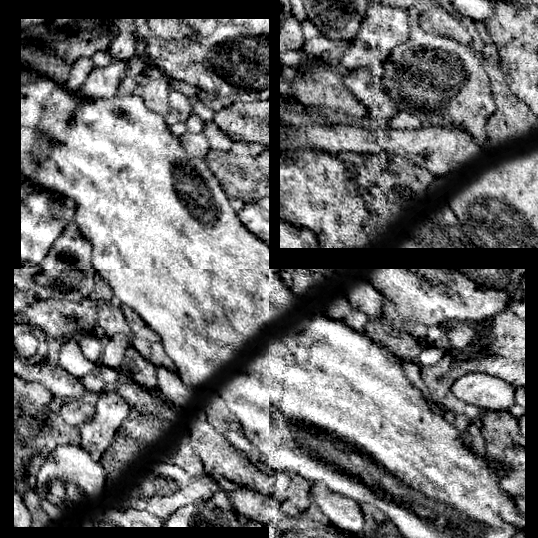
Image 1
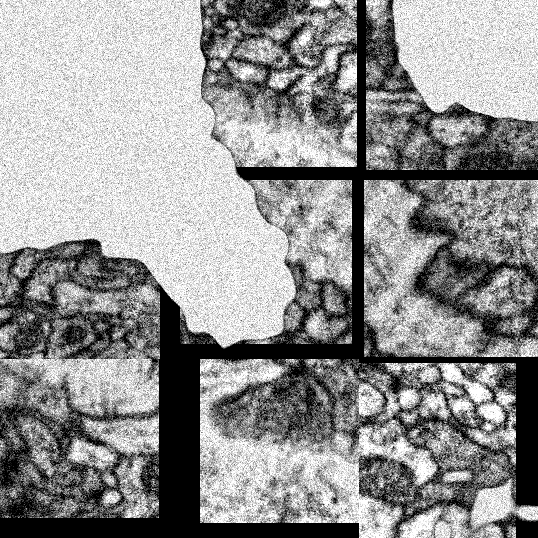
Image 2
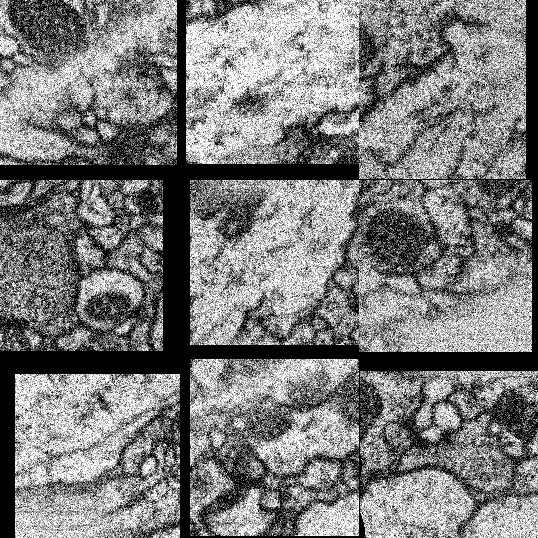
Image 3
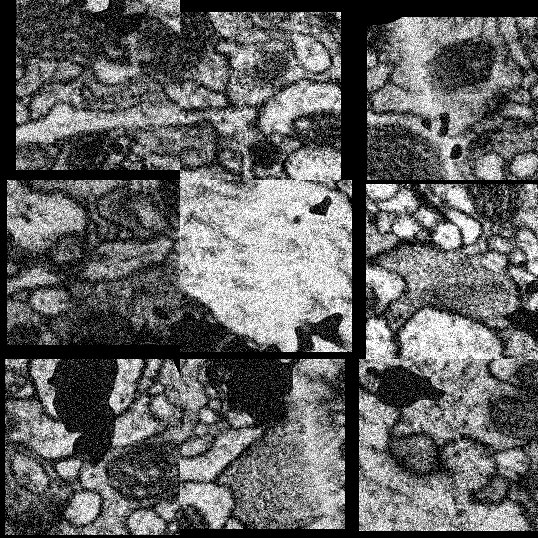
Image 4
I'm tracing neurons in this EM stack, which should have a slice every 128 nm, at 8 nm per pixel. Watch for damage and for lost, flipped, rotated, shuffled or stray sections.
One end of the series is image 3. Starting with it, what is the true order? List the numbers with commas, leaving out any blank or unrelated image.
3, 1, 4, 2

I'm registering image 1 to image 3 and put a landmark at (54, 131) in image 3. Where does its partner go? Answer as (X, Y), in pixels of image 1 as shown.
(218, 154)

